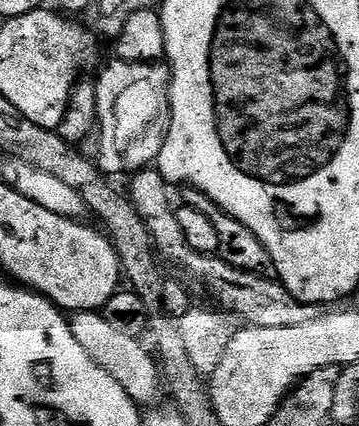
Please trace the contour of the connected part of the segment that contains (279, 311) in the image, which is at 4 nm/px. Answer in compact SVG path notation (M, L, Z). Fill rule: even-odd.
M142 169L136 172L132 179L133 184L130 185L129 191L127 190L127 198L148 229L156 254L162 260L170 259L171 262L178 263L183 270L190 271L213 294L213 299L222 307L222 312L230 311L231 314L245 319L241 321L248 326L263 329L292 329L295 325L307 325L307 321L315 321L323 314L318 304L300 303L283 284L268 274L235 269L235 265L227 265L227 261L217 255L195 253L195 249L187 245L179 229L176 210L172 206L169 208L169 195L165 192L167 184L160 171Z

